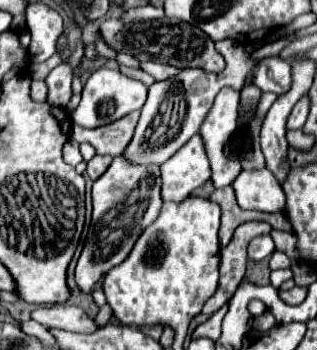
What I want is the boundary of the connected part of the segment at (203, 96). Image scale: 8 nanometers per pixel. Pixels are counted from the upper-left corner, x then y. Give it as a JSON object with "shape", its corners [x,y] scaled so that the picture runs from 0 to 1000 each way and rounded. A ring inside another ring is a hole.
{"shape":[[[726,109],[678,120],[678,137],[697,149],[713,171],[713,191],[694,211],[669,211],[631,194],[587,194],[555,223],[492,234],[467,251],[467,286],[448,309],[448,331],[435,343],[429,377],[404,423],[391,429],[391,451],[416,469],[517,469],[530,451],[543,451],[606,389],[631,383],[631,360],[644,337],[656,331],[681,269],[707,251],[744,251],[763,257],[776,217],[789,217],[795,189],[808,189],[808,171],[789,166],[789,154],[770,154],[770,131]]]}

